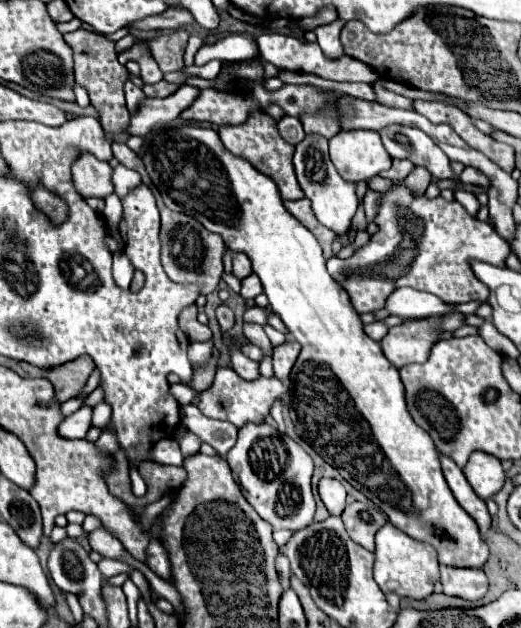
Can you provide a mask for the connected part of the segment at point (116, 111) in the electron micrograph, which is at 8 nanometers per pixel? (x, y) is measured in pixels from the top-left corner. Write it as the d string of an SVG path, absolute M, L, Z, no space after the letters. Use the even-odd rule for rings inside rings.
M79 29L65 33L67 45L73 49L73 61L75 61L75 81L87 89L91 105L99 113L101 127L109 137L113 137L115 143L125 143L129 139L129 121L131 115L125 105L125 91L123 85L129 81L129 71L125 65L117 61L117 51L115 51L115 41L107 39L105 35L93 33L89 29Z

